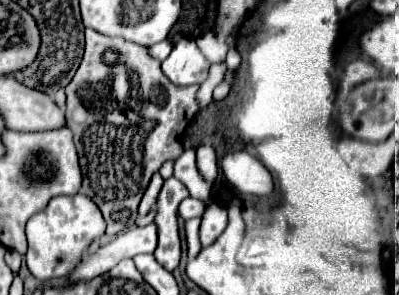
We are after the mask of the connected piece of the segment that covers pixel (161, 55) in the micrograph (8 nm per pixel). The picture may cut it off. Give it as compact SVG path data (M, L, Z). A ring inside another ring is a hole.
M163 40L161 44L155 44L155 46L151 46L149 50L151 50L151 56L153 56L153 58L165 60L165 58L171 54L171 50L173 50L173 42L171 42L171 40Z

